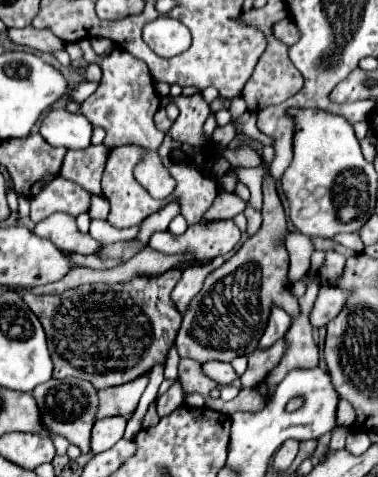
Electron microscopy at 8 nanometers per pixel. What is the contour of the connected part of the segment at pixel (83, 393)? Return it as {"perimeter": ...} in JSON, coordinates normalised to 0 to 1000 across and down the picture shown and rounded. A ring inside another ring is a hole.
{"perimeter":[[[175,792],[175,797],[127,797],[95,818],[85,818],[85,830],[101,847],[111,893],[127,901],[132,914],[169,914],[185,931],[201,931],[217,948],[233,948],[233,918],[249,889],[249,864],[259,851],[259,826],[238,801],[206,797],[206,792]]]}

